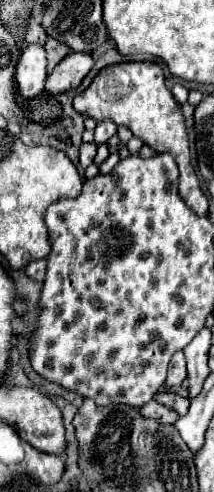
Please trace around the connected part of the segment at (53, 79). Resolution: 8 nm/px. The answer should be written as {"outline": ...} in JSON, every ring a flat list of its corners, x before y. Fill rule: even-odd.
{"outline":[[70,53,66,55,56,69,46,79,46,91,48,93,64,93,70,89,76,89,82,79,92,69,94,59,88,53]]}

